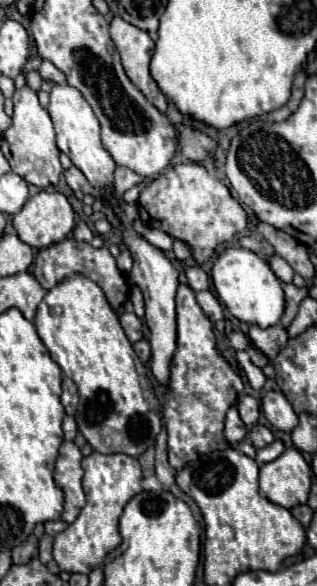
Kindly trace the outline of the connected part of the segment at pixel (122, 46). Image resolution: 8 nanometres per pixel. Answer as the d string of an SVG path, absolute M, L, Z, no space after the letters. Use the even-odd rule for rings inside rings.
M114 16L112 24L110 24L110 36L122 58L126 76L134 82L134 86L138 86L138 90L142 90L142 94L148 98L148 102L154 102L154 106L158 110L166 112L166 106L168 106L166 96L162 94L162 90L158 88L158 84L154 82L154 78L148 72L150 56L154 52L152 38L144 30L130 26L128 22L124 22L118 16Z

